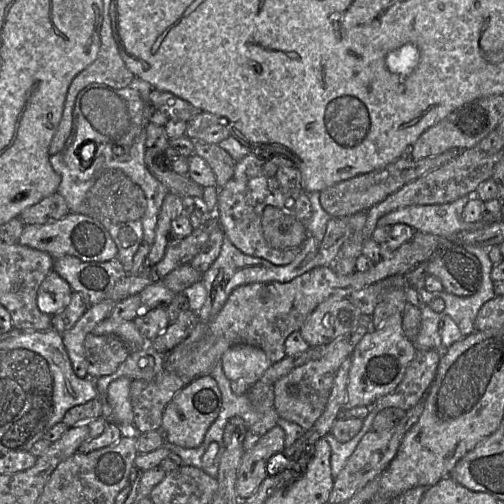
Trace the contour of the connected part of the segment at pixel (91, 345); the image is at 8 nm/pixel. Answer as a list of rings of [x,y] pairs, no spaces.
[[[89,333],[84,340],[84,354],[88,378],[95,380],[113,374],[131,352],[115,335]]]

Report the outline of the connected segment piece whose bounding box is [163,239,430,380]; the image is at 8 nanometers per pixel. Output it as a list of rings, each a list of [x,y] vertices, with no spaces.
[[[412,239],[400,246],[390,257],[381,258],[371,268],[365,271],[355,270],[349,275],[336,273],[332,266],[314,267],[289,282],[256,282],[241,285],[229,295],[220,312],[210,321],[199,321],[192,332],[180,344],[164,355],[163,368],[191,380],[210,374],[214,366],[221,360],[222,355],[232,346],[246,344],[262,349],[272,363],[286,357],[285,341],[294,331],[299,330],[314,309],[331,296],[350,296],[376,281],[395,274],[405,274],[414,266],[425,263],[430,258],[423,254],[420,246],[414,246]]]

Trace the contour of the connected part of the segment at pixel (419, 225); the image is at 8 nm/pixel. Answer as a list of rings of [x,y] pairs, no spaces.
[[[464,196],[452,203],[409,205],[393,210],[377,221],[378,226],[403,223],[411,226],[416,232],[429,233],[457,239],[457,234],[462,231],[482,228],[484,221],[466,222],[462,213],[470,196]]]

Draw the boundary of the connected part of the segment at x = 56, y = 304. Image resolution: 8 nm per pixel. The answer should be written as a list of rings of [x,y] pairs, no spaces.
[[[51,270],[39,286],[38,308],[43,313],[52,316],[66,305],[72,292],[68,282]]]

